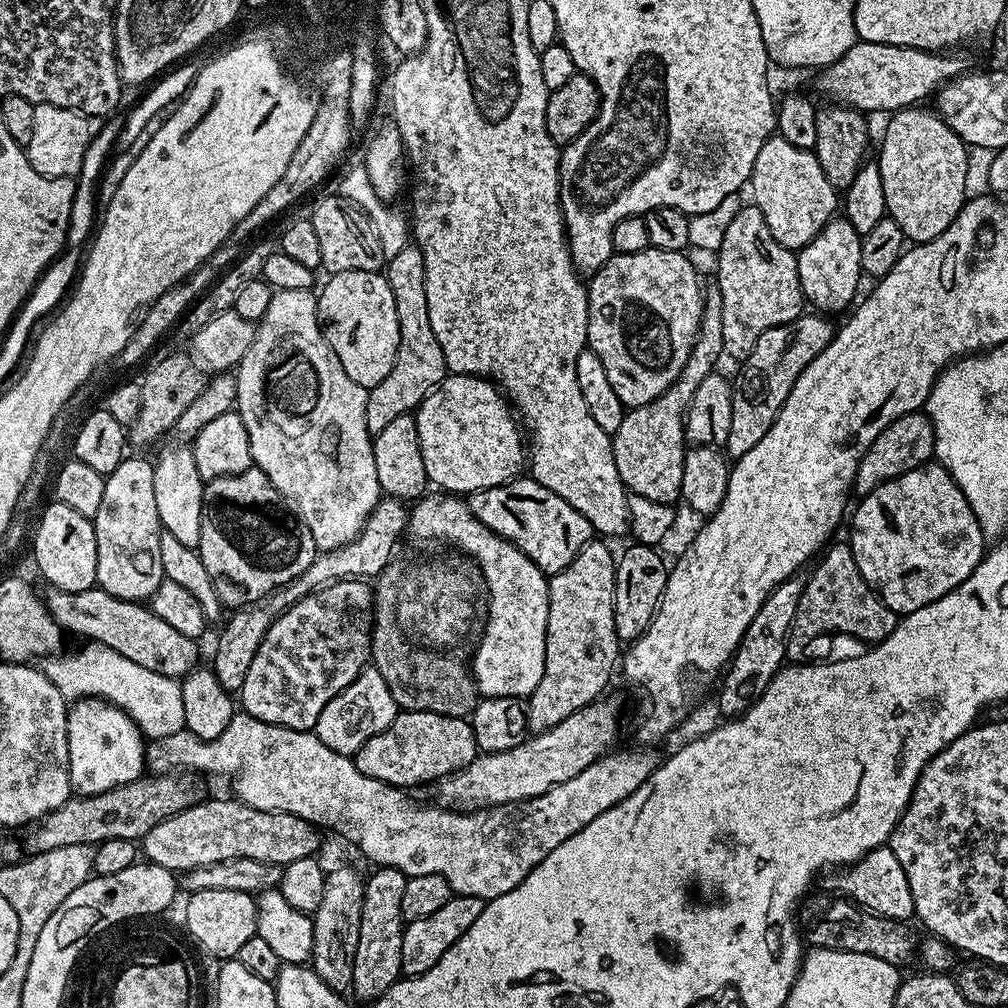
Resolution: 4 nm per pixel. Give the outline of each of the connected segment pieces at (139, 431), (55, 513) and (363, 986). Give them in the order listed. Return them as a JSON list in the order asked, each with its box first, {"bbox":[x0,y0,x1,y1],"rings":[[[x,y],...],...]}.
[{"bbox":[127,354,206,444],"rings":[[[171,354],[165,361],[155,361],[153,368],[145,374],[140,384],[140,409],[138,418],[127,429],[129,441],[136,444],[152,444],[164,431],[175,429],[182,410],[202,394],[206,383],[205,373],[201,372],[187,355]]]},{"bbox":[32,502,96,592],"rings":[[[52,502],[36,528],[36,541],[32,548],[36,551],[36,564],[51,587],[77,592],[96,584],[96,525],[89,517],[78,514],[78,510],[70,510],[70,506]]]},{"bbox":[351,867,408,1002],"rings":[[[377,867],[376,872],[364,882],[362,898],[362,922],[358,925],[358,951],[354,954],[354,978],[352,979],[351,995],[356,995],[361,1002],[377,1000],[390,986],[394,986],[402,976],[402,934],[405,918],[402,914],[402,898],[406,891],[408,877],[394,868]]]}]

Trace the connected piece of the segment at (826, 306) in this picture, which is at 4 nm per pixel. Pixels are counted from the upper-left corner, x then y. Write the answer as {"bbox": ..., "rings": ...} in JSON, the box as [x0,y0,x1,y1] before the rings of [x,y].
{"bbox":[796,218,862,313],"rings":[[[833,218],[830,222],[826,222],[826,226],[822,226],[819,234],[806,247],[799,249],[796,258],[798,278],[805,301],[811,307],[813,304],[816,307],[813,309],[817,313],[840,312],[857,299],[856,291],[860,288],[860,280],[862,281],[860,238],[848,220]]]}

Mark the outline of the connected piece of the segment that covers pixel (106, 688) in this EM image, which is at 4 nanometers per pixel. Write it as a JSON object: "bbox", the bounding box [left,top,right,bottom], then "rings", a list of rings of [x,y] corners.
{"bbox":[42,642,185,741],"rings":[[[88,642],[83,646],[85,648],[81,652],[65,651],[63,654],[53,654],[43,661],[42,671],[46,678],[50,678],[50,682],[54,682],[54,686],[58,686],[65,700],[108,700],[121,708],[149,741],[161,740],[170,734],[185,731],[180,680],[154,674],[154,670],[145,670],[143,666],[130,662],[130,658],[122,658],[118,650],[110,650],[104,644]]]}

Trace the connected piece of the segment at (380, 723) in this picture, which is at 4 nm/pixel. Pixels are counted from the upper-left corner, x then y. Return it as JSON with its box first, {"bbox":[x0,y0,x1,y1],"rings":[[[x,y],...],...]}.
{"bbox":[314,666,398,756],"rings":[[[369,666],[360,673],[359,678],[350,682],[350,686],[346,686],[346,690],[326,702],[326,710],[316,717],[314,731],[323,744],[330,746],[330,750],[352,756],[367,740],[374,738],[374,734],[389,728],[397,714],[398,709],[390,694],[390,686],[386,686],[386,678],[382,678],[375,666]]]}

